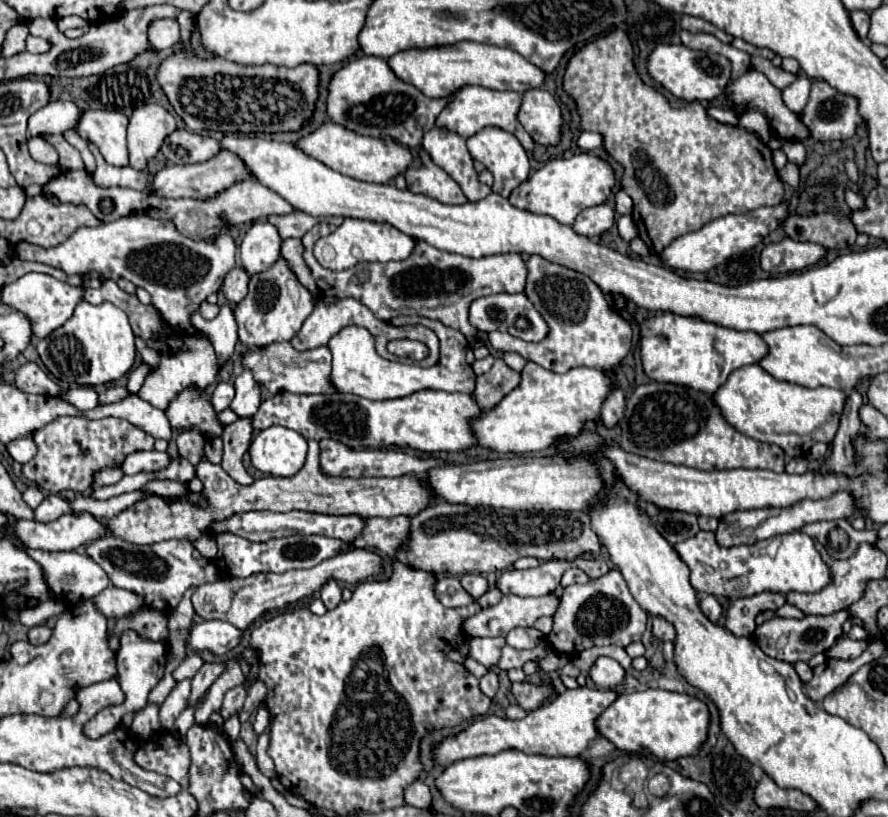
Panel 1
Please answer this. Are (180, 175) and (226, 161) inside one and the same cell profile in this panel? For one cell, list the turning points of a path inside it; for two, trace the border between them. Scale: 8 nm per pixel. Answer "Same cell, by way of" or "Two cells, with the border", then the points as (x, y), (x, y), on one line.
Same cell, by way of (203, 169)

